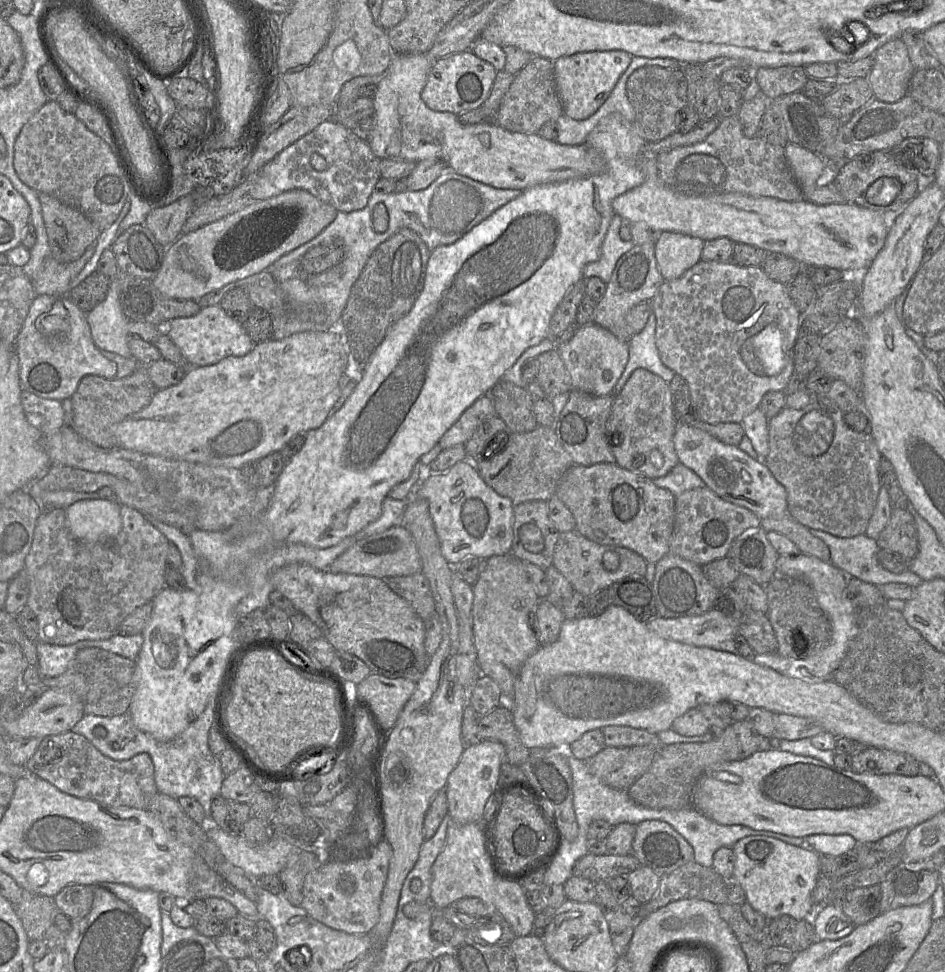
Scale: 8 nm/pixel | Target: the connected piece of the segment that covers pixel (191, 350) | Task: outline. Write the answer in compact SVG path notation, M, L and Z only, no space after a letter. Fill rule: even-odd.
M219 305L201 308L192 317L170 320L166 324L166 333L179 347L190 367L215 364L228 356L244 356L255 344L244 325L228 316Z

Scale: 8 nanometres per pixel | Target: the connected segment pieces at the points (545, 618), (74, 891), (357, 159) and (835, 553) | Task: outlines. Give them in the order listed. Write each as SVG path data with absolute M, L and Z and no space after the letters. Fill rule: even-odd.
M546 599L539 601L533 619L533 628L540 646L552 644L558 639L565 619L560 608Z
M69 884L53 897L58 911L72 920L83 917L89 912L93 898L93 886L81 884Z
M333 119L320 123L315 129L301 137L282 150L273 160L264 165L259 171L257 182L250 190L253 201L268 199L294 189L308 191L320 201L331 205L337 211L351 212L364 208L374 191L376 183L381 178L381 159L374 155L367 141L360 133L353 132ZM314 154L322 155L327 161L326 171L317 171L311 165L310 159Z
M810 529L810 533L828 546L830 550L830 562L840 570L843 570L843 572L846 572L849 576L853 576L876 586L887 583L903 583L916 588L923 581L917 574L908 569L902 573L892 573L884 569L877 559L879 547L876 540L865 534L851 538L841 538L815 529Z

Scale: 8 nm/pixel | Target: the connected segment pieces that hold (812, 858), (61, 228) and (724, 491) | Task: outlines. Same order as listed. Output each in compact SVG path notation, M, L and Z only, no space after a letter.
M767 836L745 837L732 849L735 855L733 877L756 911L767 920L782 915L798 920L813 916L813 890L820 875L820 855L816 851Z
M38 193L51 256L62 263L80 258L100 230L79 210L46 193Z
M679 420L673 441L679 463L695 472L722 499L747 508L760 519L788 516L787 492L763 461L754 460L737 446L724 444L706 431Z

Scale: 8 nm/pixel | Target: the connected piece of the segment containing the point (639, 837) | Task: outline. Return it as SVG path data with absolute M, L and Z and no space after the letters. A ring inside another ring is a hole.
M658 820L636 825L631 853L641 866L652 869L660 877L694 861L692 846L669 824Z

